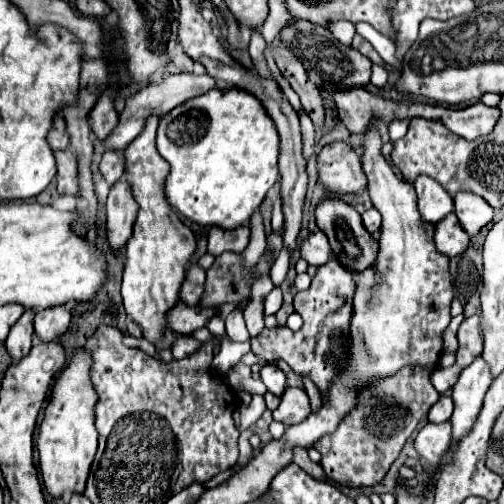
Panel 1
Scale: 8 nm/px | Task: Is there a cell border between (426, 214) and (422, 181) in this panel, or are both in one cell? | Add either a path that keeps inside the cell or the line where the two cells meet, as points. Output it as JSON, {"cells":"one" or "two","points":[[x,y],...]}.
{"cells":"one","points":[[428,183]]}

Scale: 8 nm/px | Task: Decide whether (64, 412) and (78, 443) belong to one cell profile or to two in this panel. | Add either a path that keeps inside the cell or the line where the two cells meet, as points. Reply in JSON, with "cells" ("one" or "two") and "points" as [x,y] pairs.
{"cells":"one","points":[[81,433]]}

